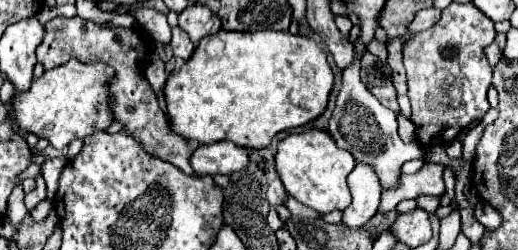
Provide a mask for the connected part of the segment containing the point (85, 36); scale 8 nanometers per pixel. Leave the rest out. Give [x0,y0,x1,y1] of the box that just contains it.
[36,16,194,174]

